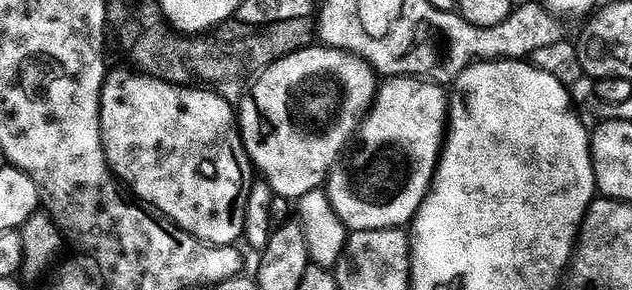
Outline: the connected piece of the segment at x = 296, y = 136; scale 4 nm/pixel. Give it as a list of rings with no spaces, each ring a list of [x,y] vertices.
[[[326,45],[305,47],[291,53],[275,61],[257,76],[251,87],[251,96],[253,95],[253,103],[257,106],[258,113],[269,126],[269,136],[265,143],[250,142],[247,154],[252,166],[257,166],[262,171],[260,174],[269,183],[274,196],[300,201],[304,195],[318,190],[328,180],[329,172],[354,142],[373,100],[377,98],[377,79],[379,80],[378,72],[361,55],[354,54],[349,49]]]

